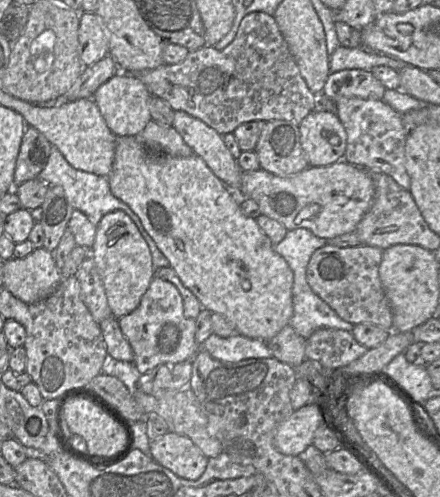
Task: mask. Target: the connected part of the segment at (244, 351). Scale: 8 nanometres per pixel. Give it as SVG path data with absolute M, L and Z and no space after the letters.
M212 333L203 342L200 350L208 352L216 360L229 363L273 357L266 341L251 339L237 333L226 338Z

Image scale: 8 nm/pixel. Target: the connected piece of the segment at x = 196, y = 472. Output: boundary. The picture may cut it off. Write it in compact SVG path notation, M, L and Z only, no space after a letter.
M171 431L151 441L150 456L161 466L187 480L200 478L209 459L189 437Z

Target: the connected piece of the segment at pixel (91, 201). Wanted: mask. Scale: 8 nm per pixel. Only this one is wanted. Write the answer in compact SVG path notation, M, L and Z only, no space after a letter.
M52 145L47 164L45 168L39 173L37 178L46 183L50 183L49 185L61 186L64 189L65 195L70 205L74 209L84 213L88 220L95 226L99 224L104 215L116 210L123 211L131 218L140 234L146 241L152 256L152 266L154 268L154 271L158 268L169 266L169 261L157 248L153 239L144 229L139 217L130 209L127 204L117 199L111 193L108 177L103 177L93 173L75 169L67 162L63 154L57 149L57 147Z

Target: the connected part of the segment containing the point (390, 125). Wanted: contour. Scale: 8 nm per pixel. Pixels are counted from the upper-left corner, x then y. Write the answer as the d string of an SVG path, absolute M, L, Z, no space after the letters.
M342 97L335 102L335 113L347 134L344 161L368 171L386 174L404 190L409 191L411 180L405 159L409 130L401 115L382 100Z

